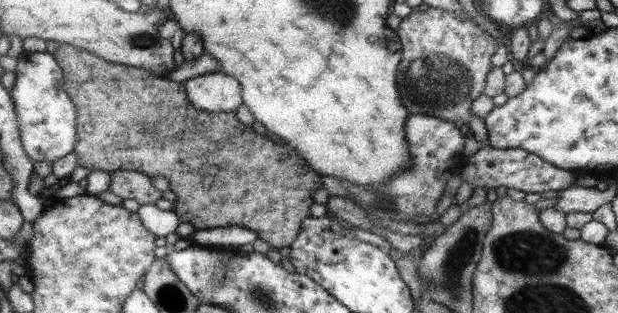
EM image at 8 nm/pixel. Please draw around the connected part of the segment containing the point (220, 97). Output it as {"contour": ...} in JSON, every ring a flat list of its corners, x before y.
{"contour":[[223,73,199,75,183,81,186,97,195,108,207,112,233,112,242,105,238,80]]}

